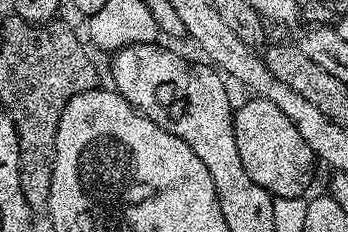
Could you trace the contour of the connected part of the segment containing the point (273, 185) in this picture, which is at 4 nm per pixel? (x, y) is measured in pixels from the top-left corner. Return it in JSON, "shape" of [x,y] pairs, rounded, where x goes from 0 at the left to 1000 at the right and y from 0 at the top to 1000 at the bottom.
{"shape":[[[718,418],[693,466],[672,478],[672,569],[678,578],[678,638],[687,647],[690,694],[698,698],[704,746],[744,802],[756,802],[776,841],[793,858],[805,853],[853,853],[871,841],[888,810],[911,685],[894,629],[874,608],[836,526],[836,509],[790,440],[776,440],[750,418]]]}

